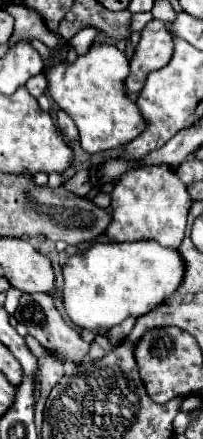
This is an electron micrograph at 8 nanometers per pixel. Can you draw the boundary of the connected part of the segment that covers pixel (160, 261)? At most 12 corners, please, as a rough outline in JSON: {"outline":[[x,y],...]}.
{"outline":[[155,240],[97,242],[63,266],[63,306],[109,330],[185,276]]}

